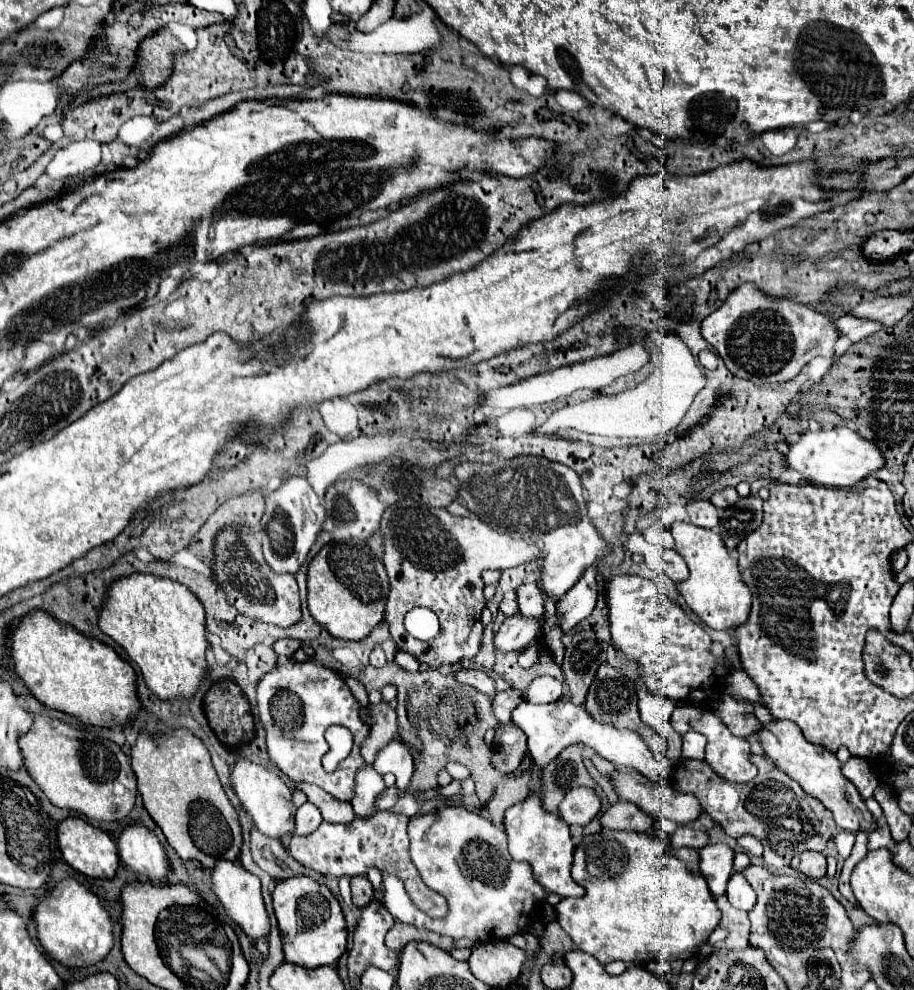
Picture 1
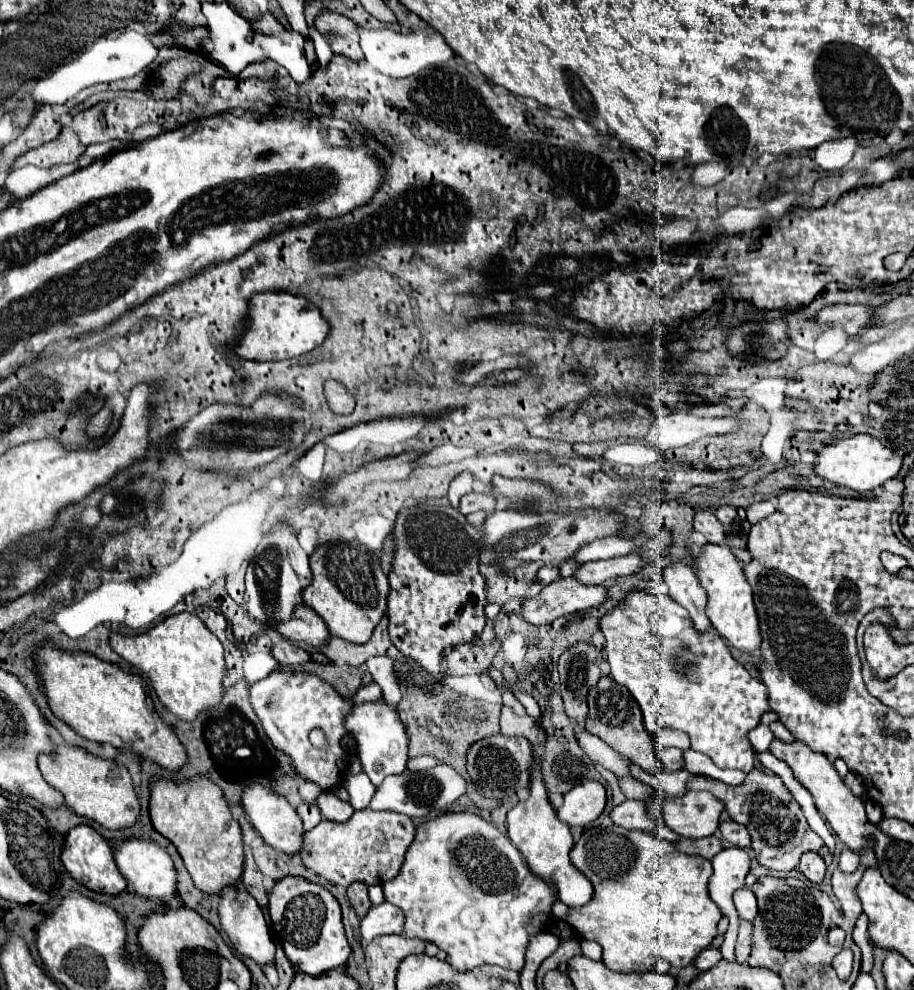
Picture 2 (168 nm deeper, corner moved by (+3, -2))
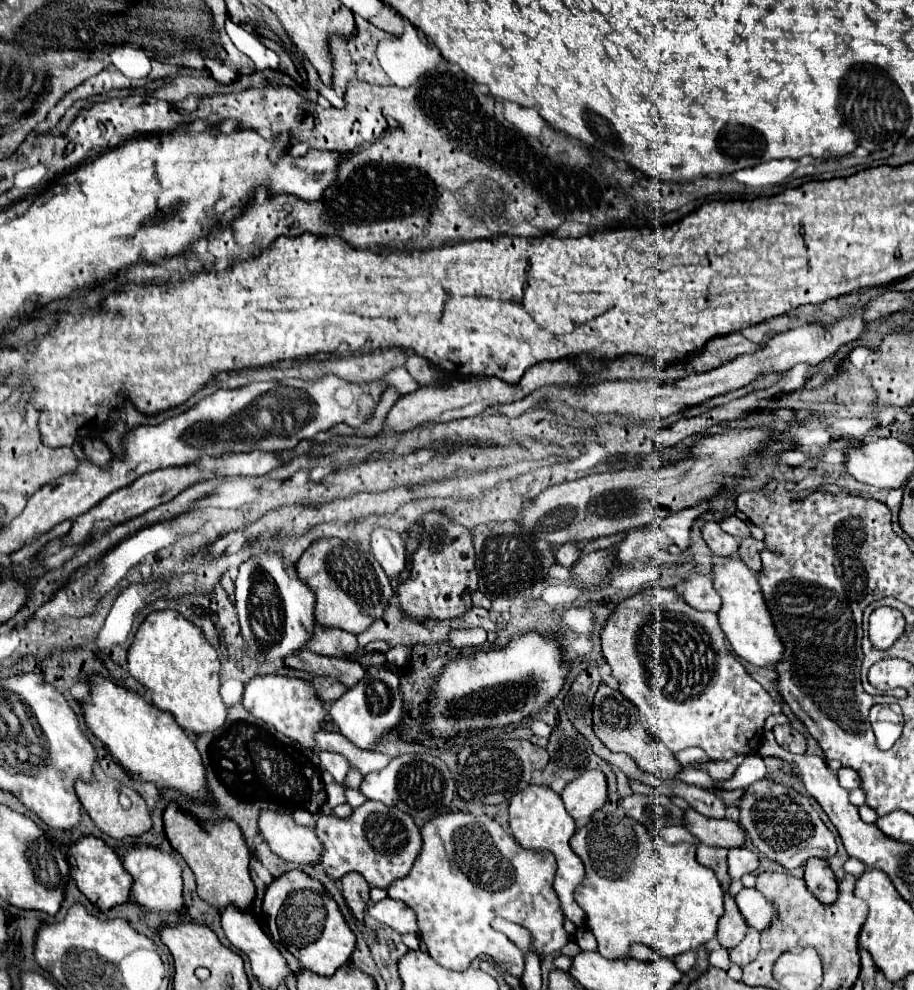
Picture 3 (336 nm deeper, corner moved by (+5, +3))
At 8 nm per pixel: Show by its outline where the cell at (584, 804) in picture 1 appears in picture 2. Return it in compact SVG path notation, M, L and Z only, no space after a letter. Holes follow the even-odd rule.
M584 782L574 786L558 810L558 818L570 826L588 826L606 806L606 792L600 782Z

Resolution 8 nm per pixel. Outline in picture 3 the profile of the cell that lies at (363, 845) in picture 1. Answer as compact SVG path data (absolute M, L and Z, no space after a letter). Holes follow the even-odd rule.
M366 801L346 819L336 815L320 815L314 831L324 845L324 853L318 863L328 877L342 879L346 873L356 871L372 887L388 887L392 881L406 877L422 847L420 829L414 825L412 817L398 807L378 801Z

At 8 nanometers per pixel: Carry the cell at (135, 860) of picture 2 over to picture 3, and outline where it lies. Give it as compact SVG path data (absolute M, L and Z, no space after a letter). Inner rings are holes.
M136 845L128 849L128 853L122 859L124 869L132 875L132 899L140 905L144 905L150 911L180 911L184 901L182 901L182 869L174 855L150 847L150 845Z

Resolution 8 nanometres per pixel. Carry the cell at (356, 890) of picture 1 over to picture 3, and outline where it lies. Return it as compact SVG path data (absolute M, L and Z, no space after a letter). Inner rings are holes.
M356 873L344 875L342 893L344 893L344 899L348 901L348 907L356 915L356 919L360 919L364 924L364 911L370 903L370 885L366 883L366 879Z

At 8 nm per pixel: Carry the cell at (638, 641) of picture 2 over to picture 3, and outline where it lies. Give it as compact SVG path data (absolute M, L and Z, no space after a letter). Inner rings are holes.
M646 587L618 603L600 631L600 641L604 659L612 667L612 677L620 683L622 695L646 715L652 735L674 753L686 747L700 747L710 759L732 759L738 753L754 753L758 745L754 739L764 733L764 721L782 711L782 705L728 651L716 613L692 609L680 601L674 589Z

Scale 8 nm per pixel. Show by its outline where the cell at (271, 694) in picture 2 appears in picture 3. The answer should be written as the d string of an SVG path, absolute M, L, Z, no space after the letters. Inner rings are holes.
M258 675L252 677L244 689L244 707L268 723L288 739L298 741L306 749L316 749L314 735L324 729L324 721L328 721L328 711L324 709L324 701L318 699L316 689L306 679L286 677L286 675Z

